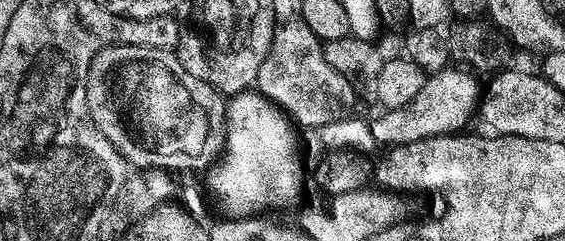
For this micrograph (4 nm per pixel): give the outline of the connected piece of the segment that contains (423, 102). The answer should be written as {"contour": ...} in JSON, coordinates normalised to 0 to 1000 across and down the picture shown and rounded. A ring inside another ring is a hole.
{"contour":[[[798,270],[789,282],[786,282],[782,295],[775,295],[770,303],[770,311],[754,311],[754,332],[750,336],[750,353],[742,369],[742,378],[736,386],[736,402],[733,407],[731,423],[724,432],[724,440],[712,448],[708,461],[683,461],[681,469],[676,469],[676,481],[671,485],[669,498],[664,502],[662,515],[655,527],[655,560],[658,573],[664,577],[669,593],[683,593],[681,606],[685,614],[694,610],[710,610],[715,593],[735,593],[736,585],[743,585],[745,577],[761,577],[768,560],[800,560],[811,548],[816,548],[819,539],[818,527],[823,519],[825,506],[832,494],[832,473],[841,473],[842,448],[848,440],[850,427],[850,394],[846,411],[846,344],[839,328],[841,315],[834,307],[830,290],[819,286],[816,274],[811,270]]]}

